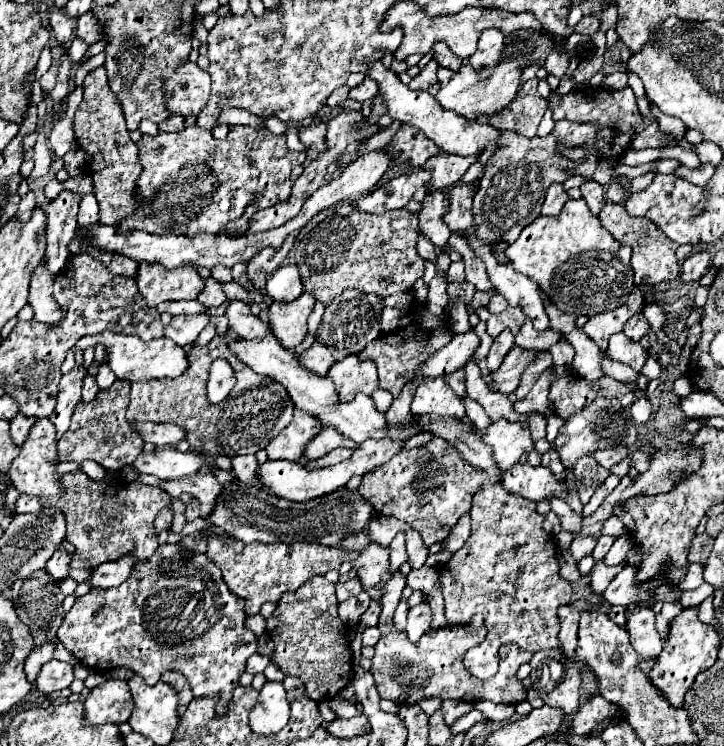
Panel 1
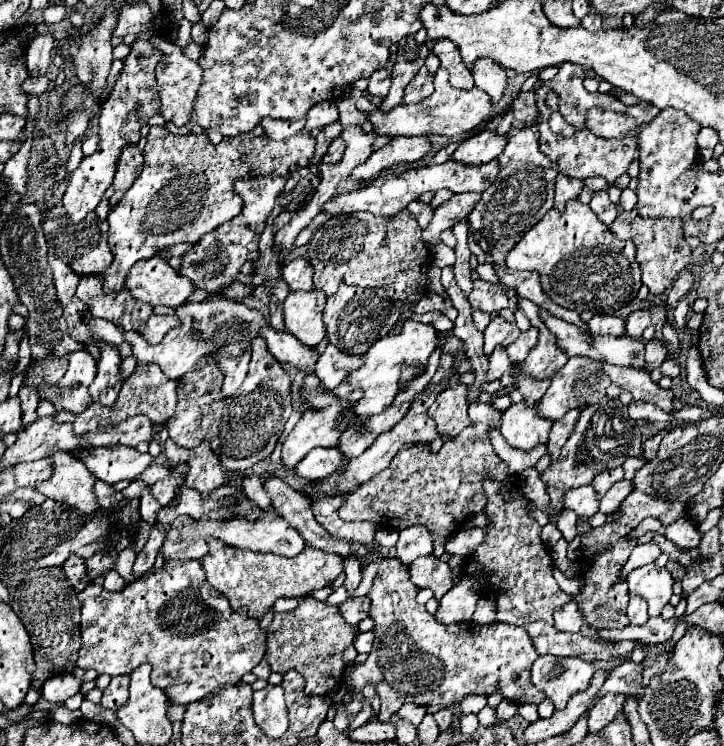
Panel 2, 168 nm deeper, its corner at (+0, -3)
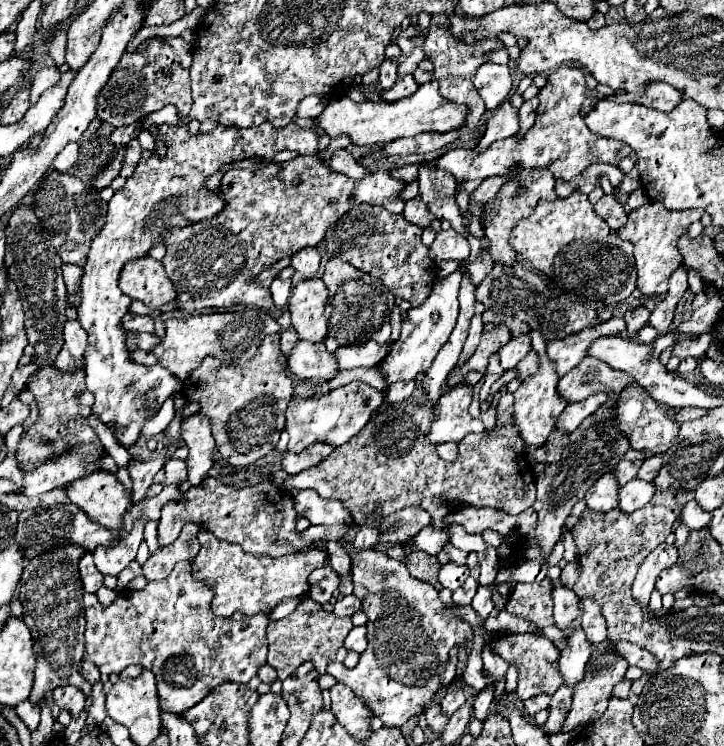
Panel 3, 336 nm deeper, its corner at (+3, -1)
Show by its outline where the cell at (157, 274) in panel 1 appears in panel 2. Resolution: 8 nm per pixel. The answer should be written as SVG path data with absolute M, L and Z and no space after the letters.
M161 257L137 261L125 279L125 289L137 301L145 301L153 307L167 305L179 307L193 293L195 287L185 277L167 265Z

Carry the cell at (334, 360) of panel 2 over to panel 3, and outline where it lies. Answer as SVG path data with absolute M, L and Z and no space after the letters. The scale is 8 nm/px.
M364 343L364 345L356 345L356 347L338 347L334 351L336 363L338 363L338 371L346 371L346 369L354 369L354 367L376 367L388 353L388 343L386 345L378 345L378 343Z

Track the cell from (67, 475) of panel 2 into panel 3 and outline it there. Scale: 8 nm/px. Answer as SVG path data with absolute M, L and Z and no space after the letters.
M96 471L66 487L68 499L86 511L86 515L106 529L118 529L122 515L132 507L130 493L108 471Z

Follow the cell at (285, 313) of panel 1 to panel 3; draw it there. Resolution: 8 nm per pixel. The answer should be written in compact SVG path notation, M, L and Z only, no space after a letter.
M320 277L306 279L298 283L288 301L292 313L292 327L300 339L324 341L326 339L326 319L324 305L328 299L328 289Z

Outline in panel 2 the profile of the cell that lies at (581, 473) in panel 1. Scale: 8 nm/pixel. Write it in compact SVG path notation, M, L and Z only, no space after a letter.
M623 467L607 469L607 471L603 471L603 473L599 473L595 477L593 487L595 487L595 491L599 491L599 497L603 497L611 489L611 485L617 483L617 481L621 481L621 479L623 479Z

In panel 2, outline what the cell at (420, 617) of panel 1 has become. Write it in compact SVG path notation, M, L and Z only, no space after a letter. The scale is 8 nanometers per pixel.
M463 577L441 599L441 607L435 615L437 621L443 621L443 623L467 623L467 621L471 621L479 597L481 597L479 583L475 583L471 577Z

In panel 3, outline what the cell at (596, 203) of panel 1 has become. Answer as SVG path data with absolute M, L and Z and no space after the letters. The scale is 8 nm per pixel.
M604 195L596 205L594 205L596 213L616 231L626 223L626 209L622 203L618 203L612 195Z

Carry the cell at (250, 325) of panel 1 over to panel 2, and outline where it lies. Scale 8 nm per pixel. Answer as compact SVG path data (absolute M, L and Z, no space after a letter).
M265 327L261 331L263 339L267 341L267 347L271 351L271 355L275 359L279 359L281 363L289 363L293 367L297 367L299 371L305 373L313 373L315 363L319 359L319 353L313 347L303 345L297 337L293 337L291 333L283 331L277 333L273 327Z

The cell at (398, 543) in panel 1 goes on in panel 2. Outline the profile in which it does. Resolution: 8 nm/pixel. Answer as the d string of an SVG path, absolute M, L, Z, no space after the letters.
M413 525L399 531L399 541L395 545L395 557L403 565L411 565L415 557L433 553L433 535L423 525Z

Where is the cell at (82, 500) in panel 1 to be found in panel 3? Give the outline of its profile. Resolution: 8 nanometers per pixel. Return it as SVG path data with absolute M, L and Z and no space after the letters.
M170 459L164 465L166 485L182 485L186 481L186 463L180 459Z

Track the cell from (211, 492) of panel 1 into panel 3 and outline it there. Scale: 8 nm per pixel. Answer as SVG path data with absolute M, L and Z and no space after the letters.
M190 415L183 419L180 435L188 447L188 483L196 487L212 469L214 455L214 437L210 433L210 421L202 415Z

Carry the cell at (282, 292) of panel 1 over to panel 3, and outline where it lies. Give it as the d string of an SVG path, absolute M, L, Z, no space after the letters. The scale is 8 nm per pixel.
M304 247L298 253L294 253L290 259L292 259L290 265L294 267L294 271L304 279L314 277L320 267L320 253L314 247Z

